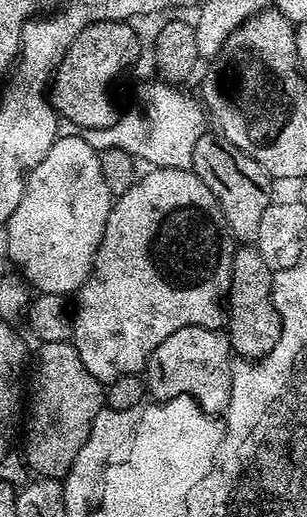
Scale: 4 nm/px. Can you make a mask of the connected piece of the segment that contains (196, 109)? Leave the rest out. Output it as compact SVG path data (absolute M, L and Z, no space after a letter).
M157 81L158 83L150 83L143 93L142 99L146 104L142 107L142 115L138 111L130 111L121 116L118 122L113 123L110 127L92 127L85 132L85 139L88 145L92 145L94 150L101 153L112 149L124 149L128 154L137 157L139 160L147 159L150 165L154 167L190 167L192 161L192 153L196 149L196 141L200 141L200 137L204 133L202 127L202 115L204 119L204 107L197 98L194 99L190 95L185 95L181 90L181 86L167 83L165 81Z

